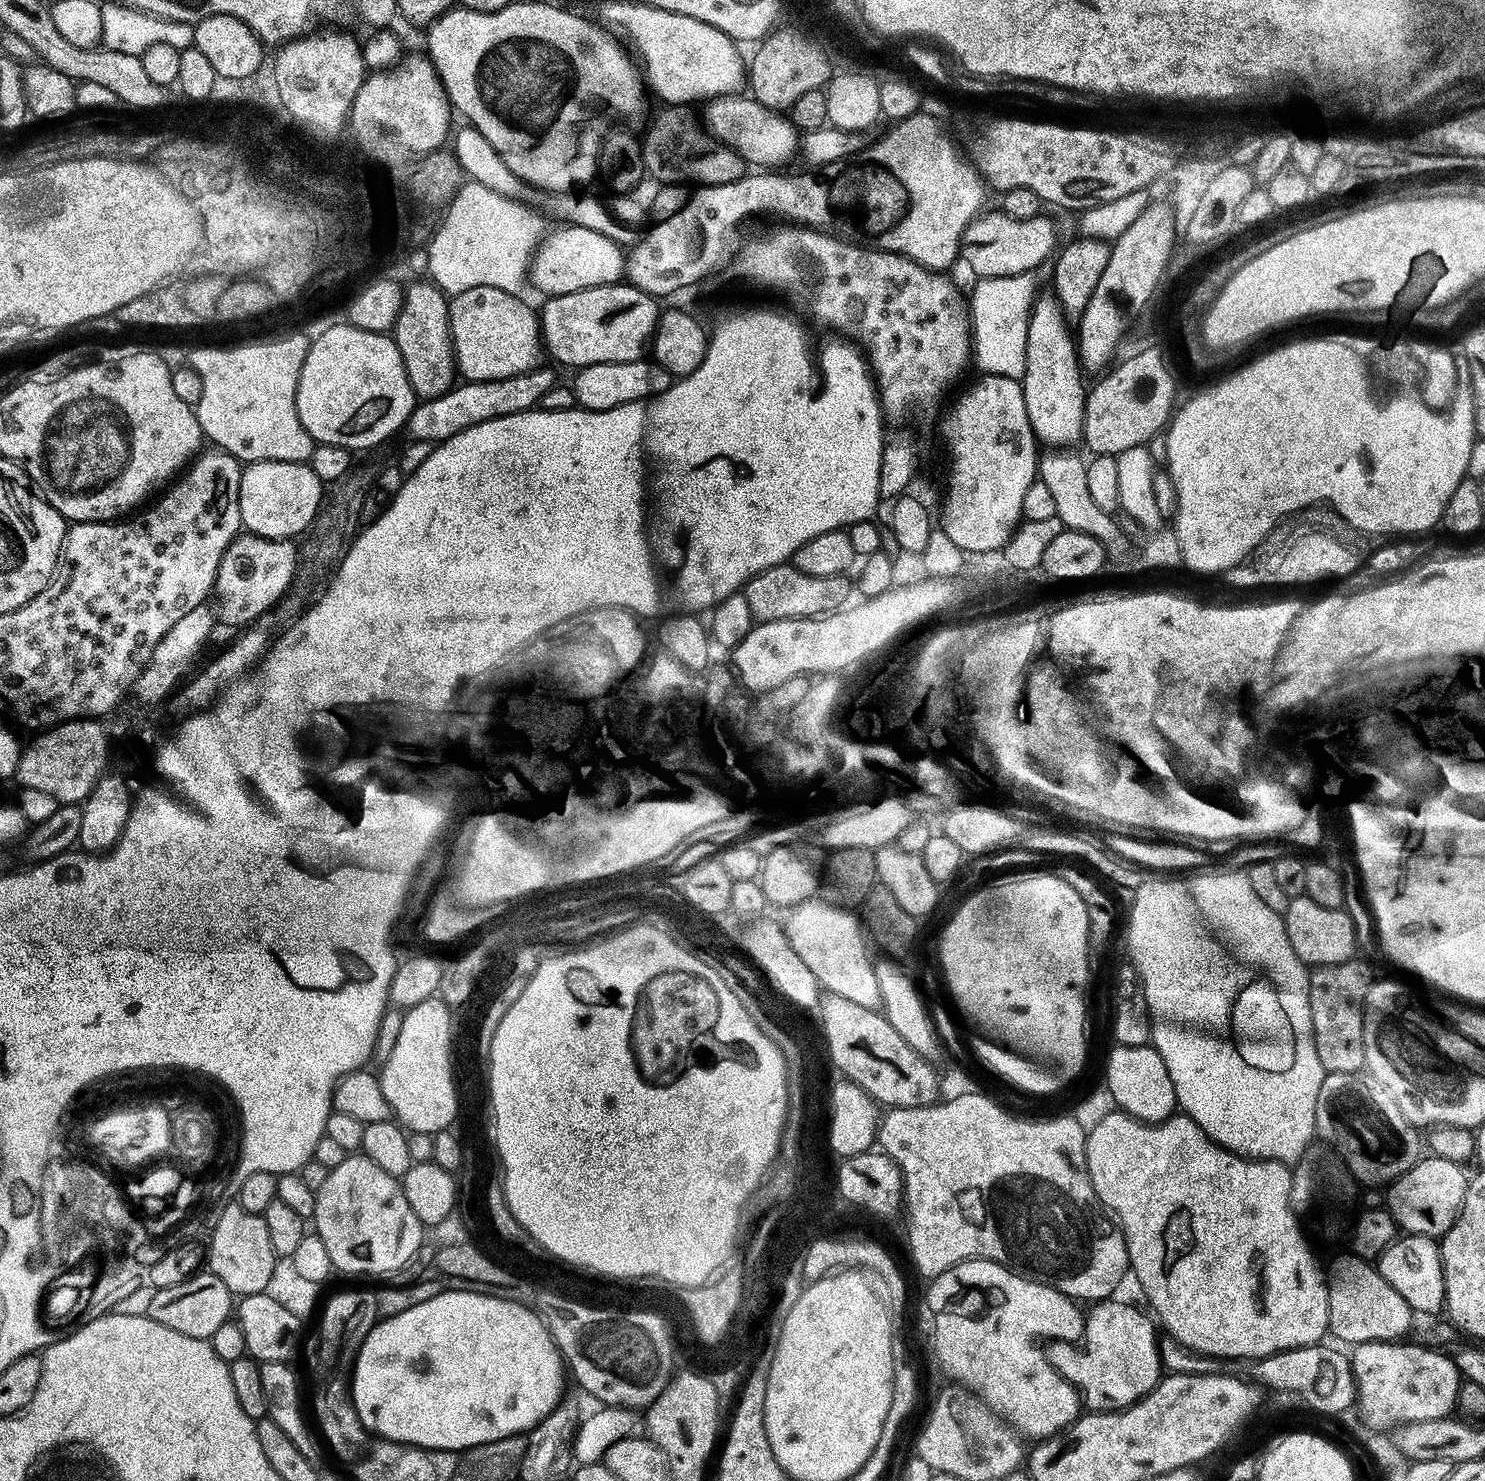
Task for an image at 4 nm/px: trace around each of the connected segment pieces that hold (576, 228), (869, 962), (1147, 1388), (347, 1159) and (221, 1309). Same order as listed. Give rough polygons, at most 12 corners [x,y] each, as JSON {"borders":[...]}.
{"borders":[[[565,223],[530,265],[545,297],[618,284],[626,252],[606,234]],[[820,899],[787,913],[823,991],[879,1009],[861,917]],[[1116,1299],[1087,1313],[1081,1352],[1046,1348],[1098,1412],[1162,1379],[1157,1325]],[[345,1155],[316,1192],[337,1273],[380,1278],[426,1240],[403,1183]],[[211,1270],[157,1287],[148,1317],[211,1341],[234,1294]]]}

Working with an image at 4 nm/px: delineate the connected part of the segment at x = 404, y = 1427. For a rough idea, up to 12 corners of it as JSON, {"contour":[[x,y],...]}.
{"contour":[[446,1290],[359,1341],[381,1440],[460,1454],[565,1395],[539,1311]]}

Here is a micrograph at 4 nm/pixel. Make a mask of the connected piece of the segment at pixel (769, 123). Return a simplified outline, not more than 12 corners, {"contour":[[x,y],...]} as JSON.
{"contour":[[744,94],[713,96],[703,127],[752,166],[798,152],[787,115]]}

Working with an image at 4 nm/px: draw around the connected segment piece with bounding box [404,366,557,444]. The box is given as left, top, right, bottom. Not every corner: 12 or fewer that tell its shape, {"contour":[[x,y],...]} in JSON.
{"contour":[[538,366],[463,381],[413,408],[408,438],[440,443],[531,411],[556,386]]}

